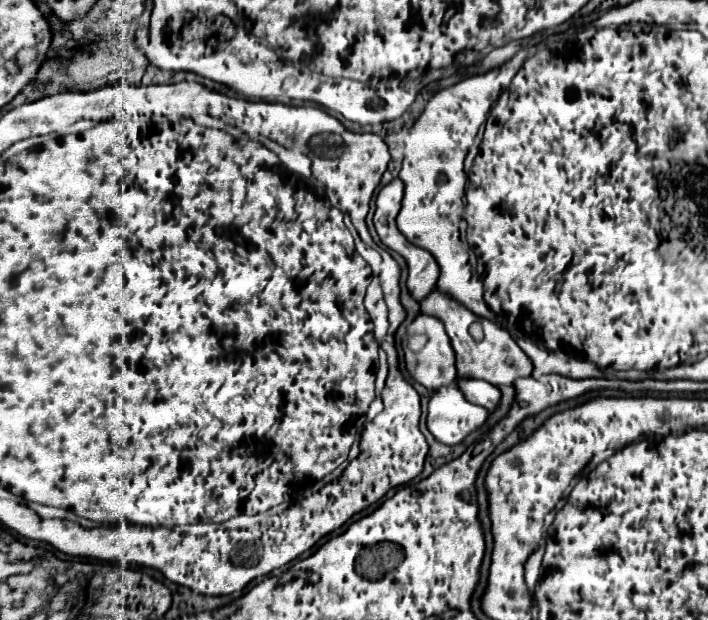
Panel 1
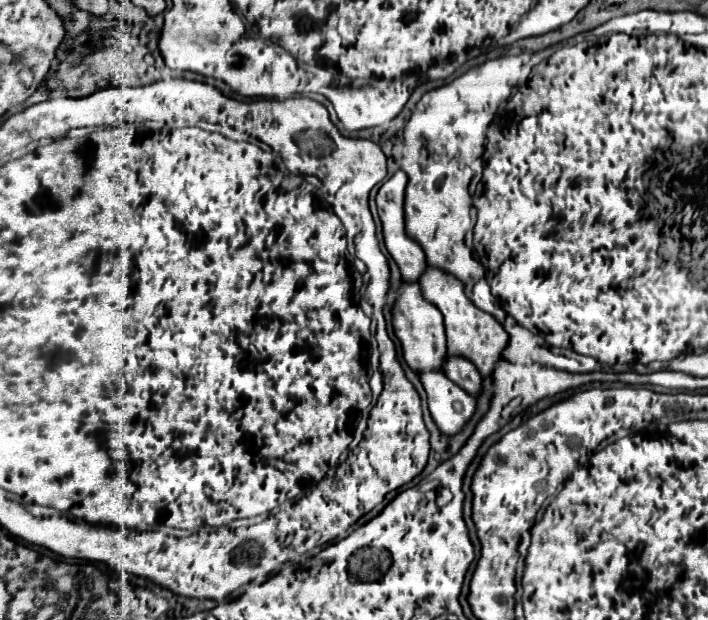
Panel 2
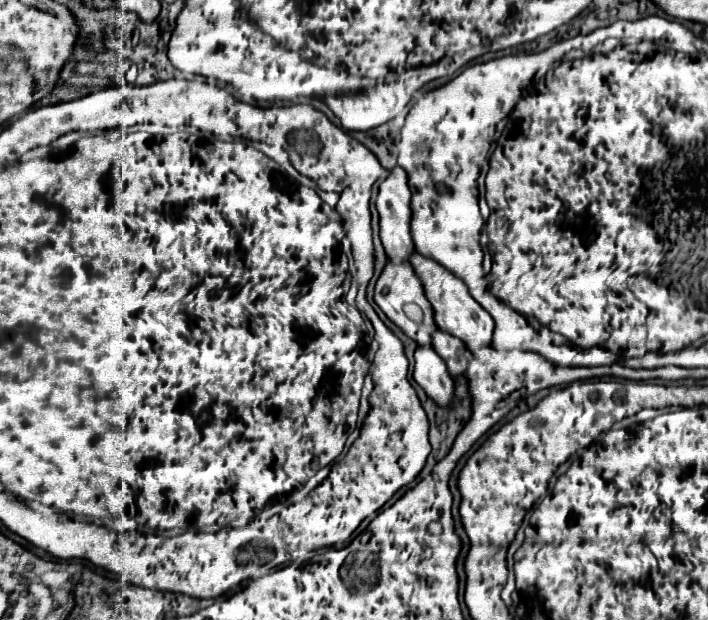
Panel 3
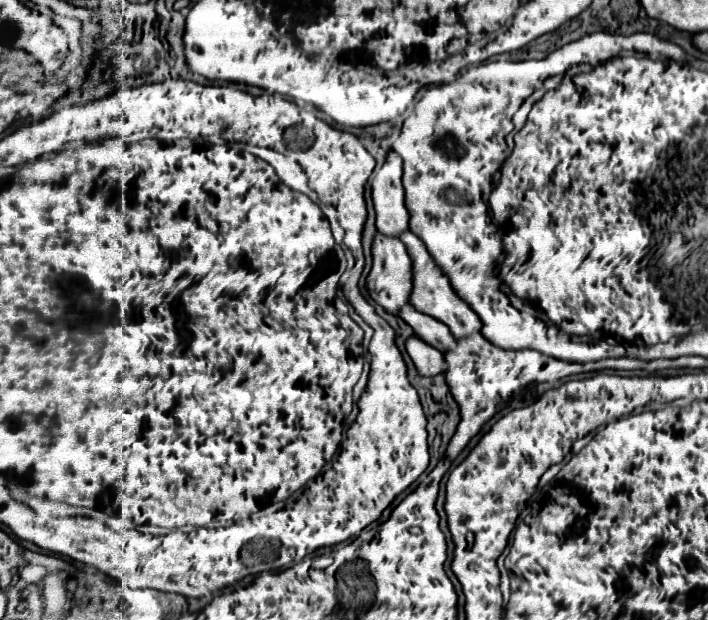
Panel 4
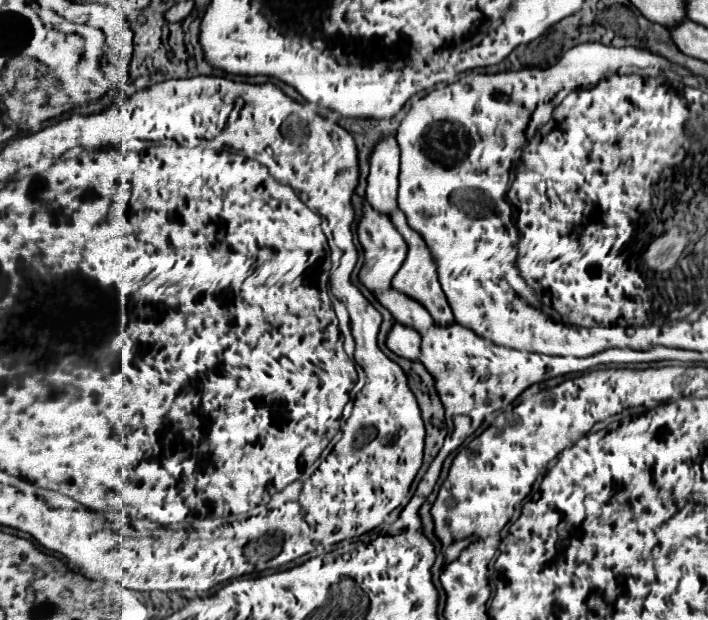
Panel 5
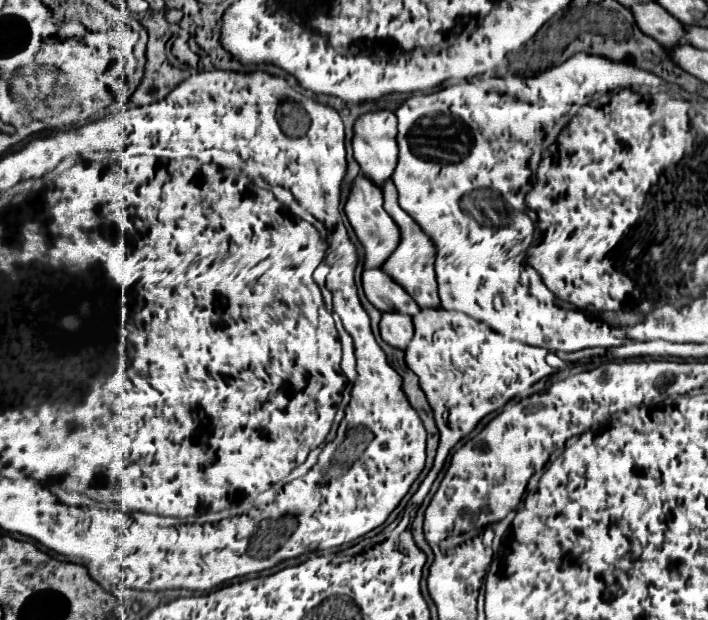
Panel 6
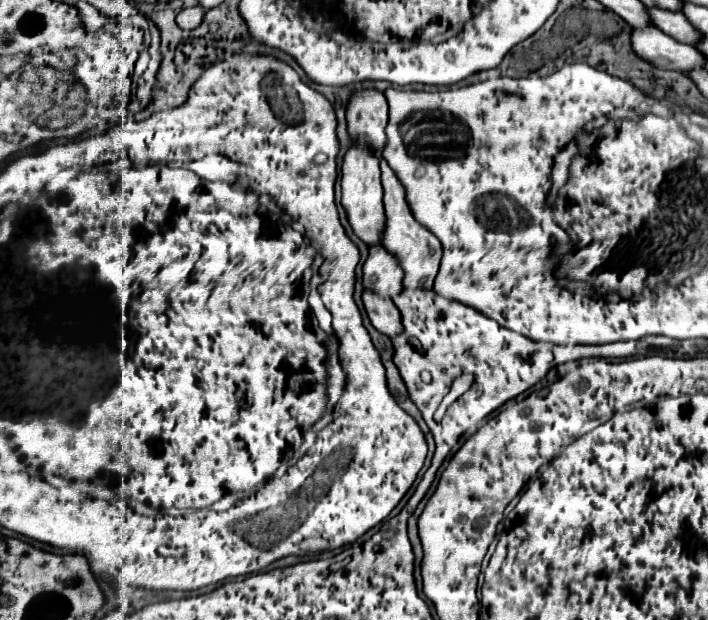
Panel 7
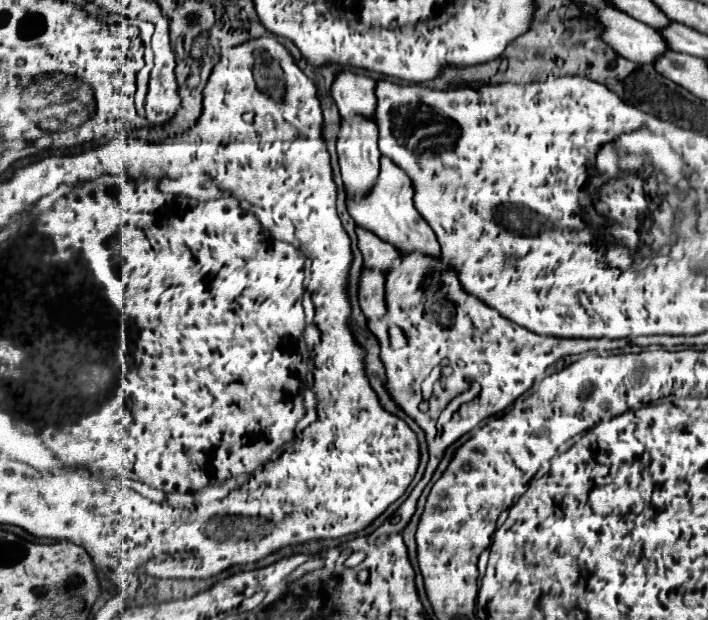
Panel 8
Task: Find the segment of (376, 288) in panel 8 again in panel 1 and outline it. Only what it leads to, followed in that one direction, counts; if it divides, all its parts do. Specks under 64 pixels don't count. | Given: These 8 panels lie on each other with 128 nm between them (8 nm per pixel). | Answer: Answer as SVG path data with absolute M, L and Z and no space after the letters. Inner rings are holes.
M452 384L432 394L428 406L428 430L440 444L456 446L468 434L482 428L488 414L486 408L470 404Z

